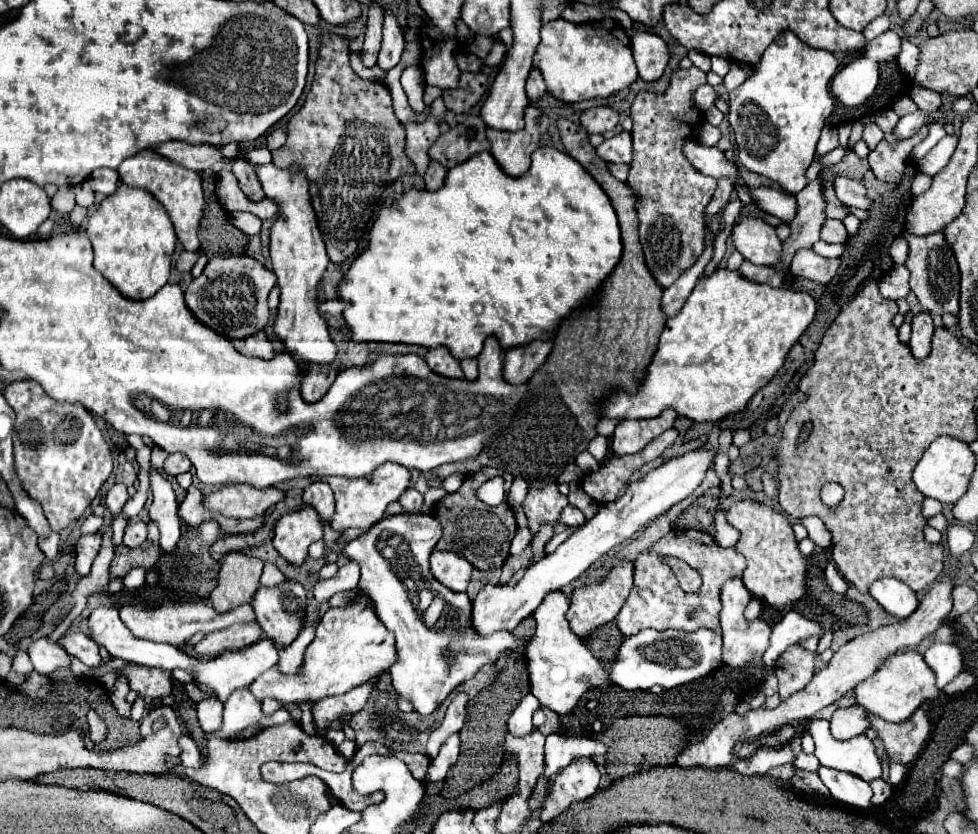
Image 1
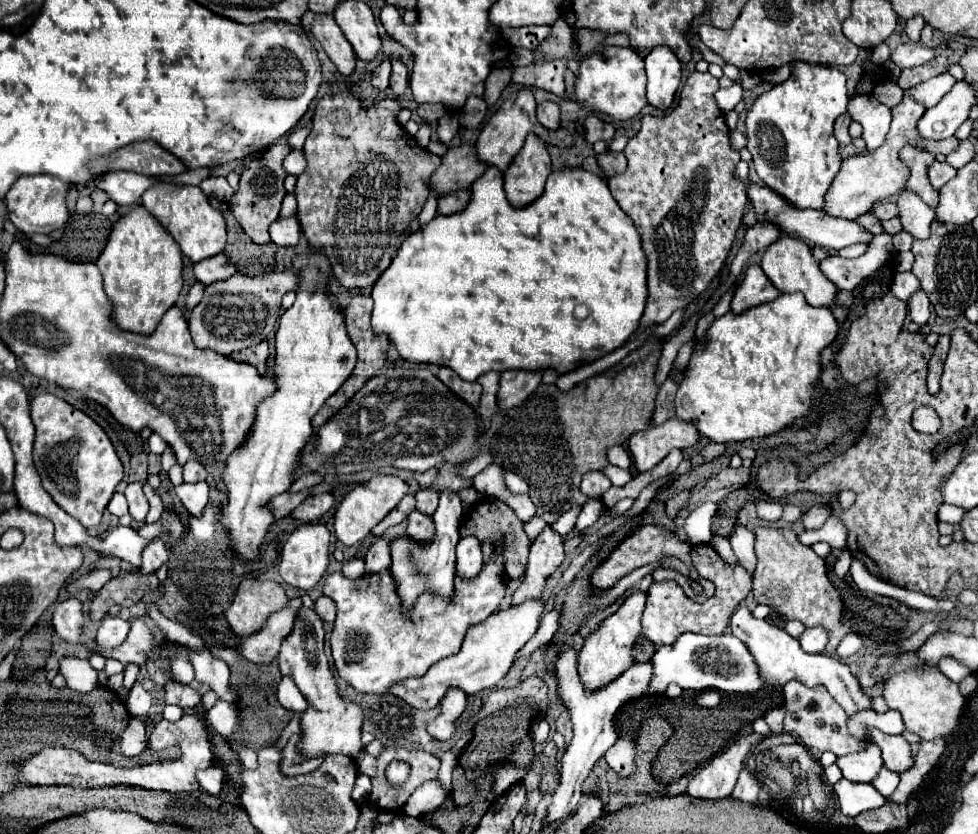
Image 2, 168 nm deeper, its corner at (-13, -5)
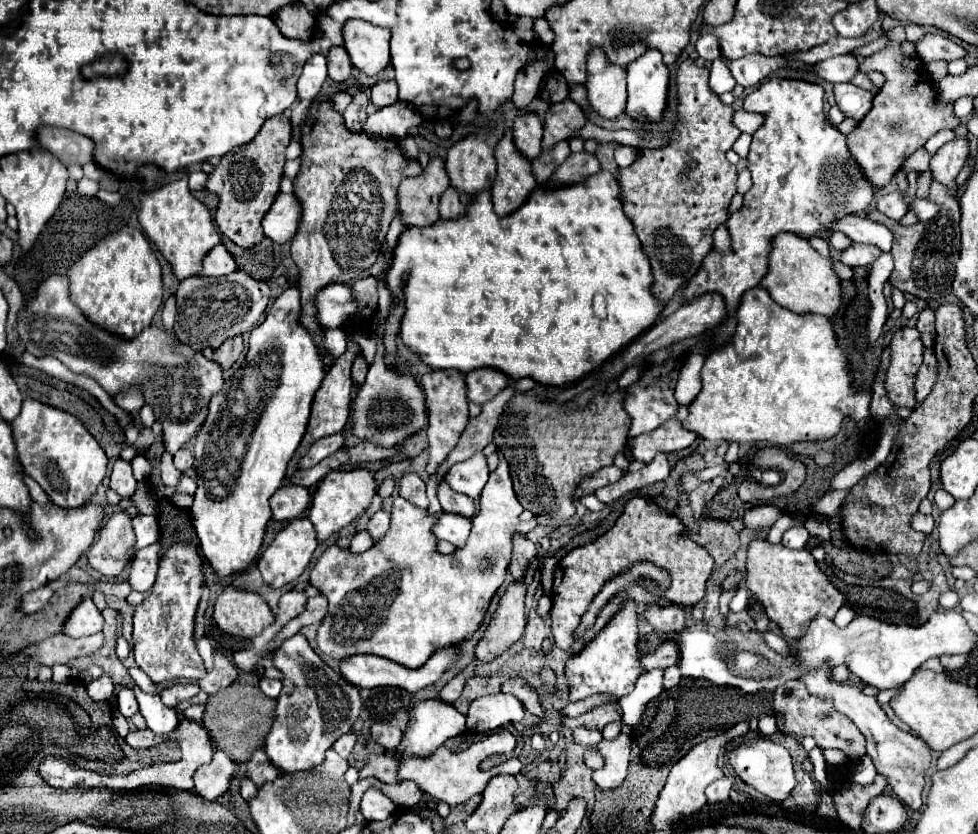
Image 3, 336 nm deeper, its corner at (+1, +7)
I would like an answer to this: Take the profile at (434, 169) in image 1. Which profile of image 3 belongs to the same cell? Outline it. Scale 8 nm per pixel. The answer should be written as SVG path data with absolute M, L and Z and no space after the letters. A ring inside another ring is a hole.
M449 187L445 191L445 195L441 197L441 203L439 203L441 219L459 219L459 217L463 217L465 211L467 211L467 205L471 201L473 201L471 195L457 193L453 187Z

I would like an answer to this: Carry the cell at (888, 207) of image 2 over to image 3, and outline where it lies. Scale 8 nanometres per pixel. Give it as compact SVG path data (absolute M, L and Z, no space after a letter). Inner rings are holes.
M889 193L883 197L877 197L877 209L895 221L901 221L905 217L905 213L909 211L899 193Z

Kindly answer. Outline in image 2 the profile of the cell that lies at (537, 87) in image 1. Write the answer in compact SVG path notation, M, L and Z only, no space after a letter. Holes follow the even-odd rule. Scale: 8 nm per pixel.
M543 101L539 103L537 107L537 117L539 117L539 123L547 129L557 129L559 127L559 105L553 103L553 101Z

